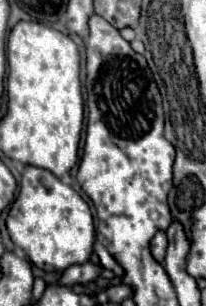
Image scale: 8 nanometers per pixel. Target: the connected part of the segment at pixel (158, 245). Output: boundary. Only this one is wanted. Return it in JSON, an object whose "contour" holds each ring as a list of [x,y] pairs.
{"contour":[[[161,230],[161,232],[157,232],[157,234],[153,236],[153,240],[151,240],[151,254],[153,254],[155,260],[163,262],[165,250],[167,250],[167,234]]]}

